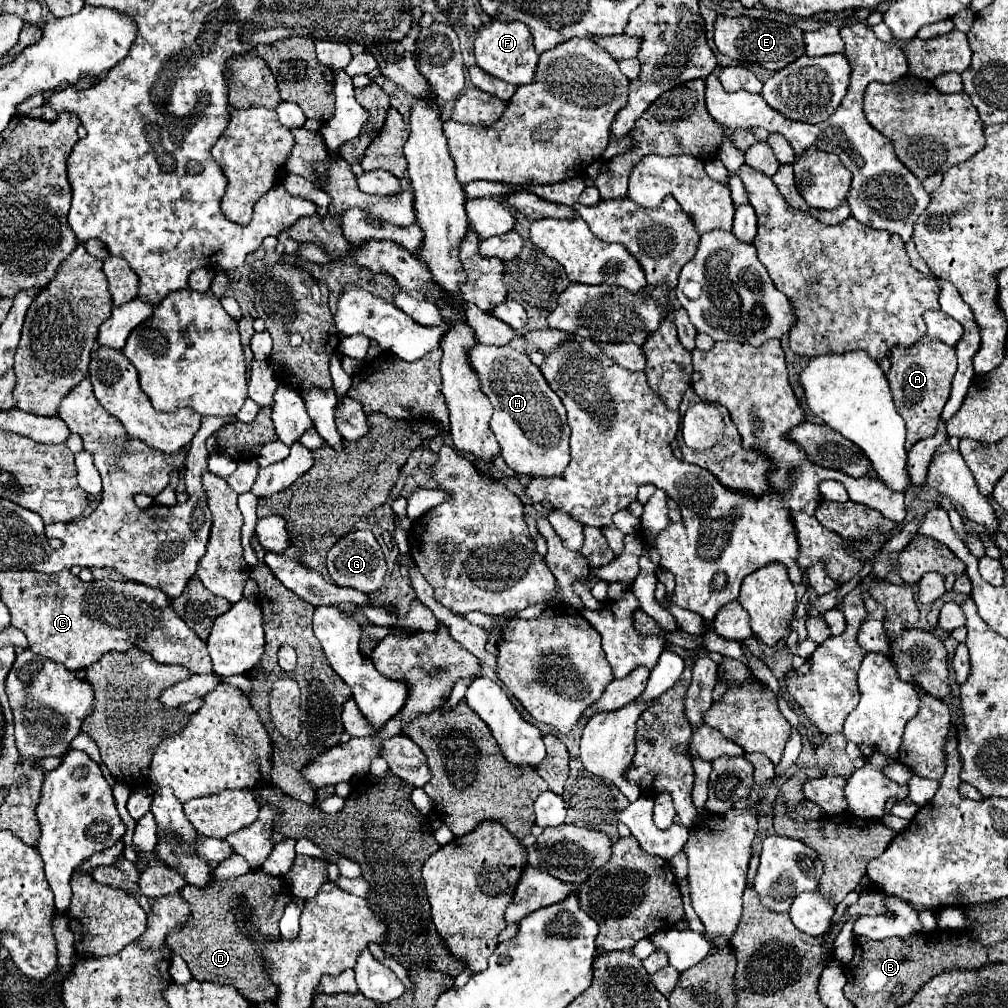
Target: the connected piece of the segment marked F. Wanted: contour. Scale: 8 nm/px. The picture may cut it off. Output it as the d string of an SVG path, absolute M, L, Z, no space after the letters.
M492 18L488 24L482 24L482 28L478 30L474 40L474 56L476 56L476 64L484 72L516 86L532 82L534 70L540 58L530 42L530 30L528 26L524 26L524 22L518 22L518 20L502 22L496 18Z

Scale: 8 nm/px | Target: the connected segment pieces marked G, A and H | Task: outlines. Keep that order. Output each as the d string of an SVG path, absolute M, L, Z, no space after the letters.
M356 530L356 532L342 536L334 544L334 548L328 552L326 568L328 568L328 574L336 586L354 588L364 594L370 594L370 592L376 592L378 588L382 588L382 582L386 576L384 554L382 554L380 544L376 542L376 538L370 530Z
M924 336L910 348L896 346L890 352L892 368L886 374L892 390L896 410L906 422L906 450L910 450L918 440L930 438L940 422L940 412L948 400L950 384L956 372L956 352L954 348Z
M476 344L468 352L470 364L480 376L482 392L490 398L494 414L490 428L502 448L508 468L524 476L558 476L570 462L570 426L558 394L548 386L540 368L512 346Z

